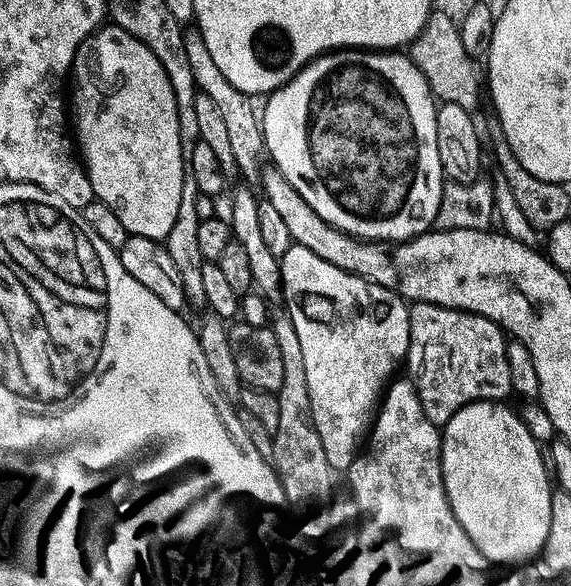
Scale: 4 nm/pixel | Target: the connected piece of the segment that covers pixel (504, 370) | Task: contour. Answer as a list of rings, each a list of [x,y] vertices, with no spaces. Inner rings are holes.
[[[412,304],[410,308],[410,350],[406,361],[406,372],[412,385],[416,387],[418,398],[422,402],[422,410],[430,422],[443,426],[471,404],[485,402],[504,402],[507,396],[513,395],[510,378],[510,362],[508,361],[509,337],[504,329],[494,322],[469,312],[459,312],[453,308],[443,308],[433,304]]]

